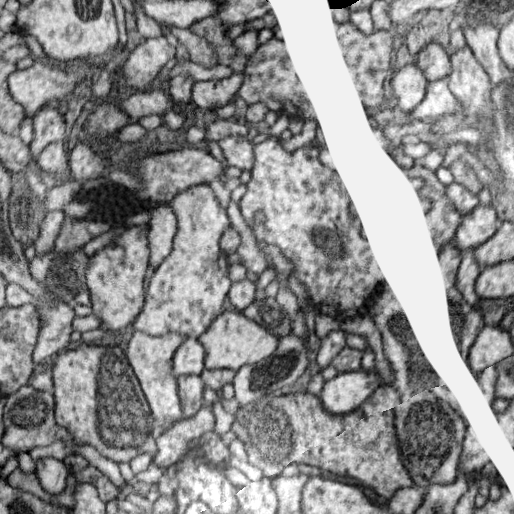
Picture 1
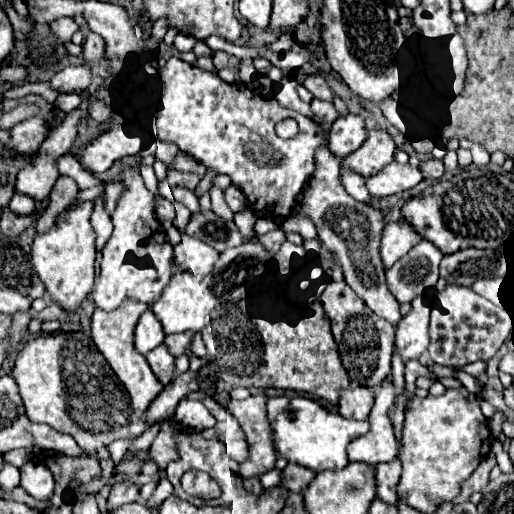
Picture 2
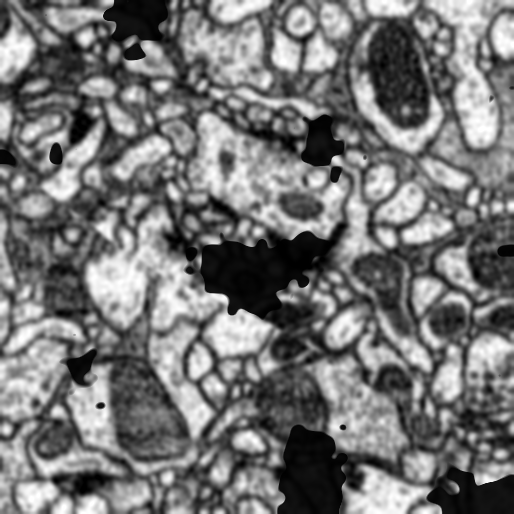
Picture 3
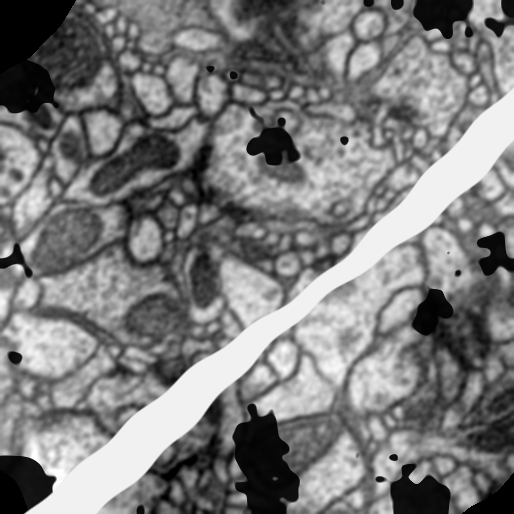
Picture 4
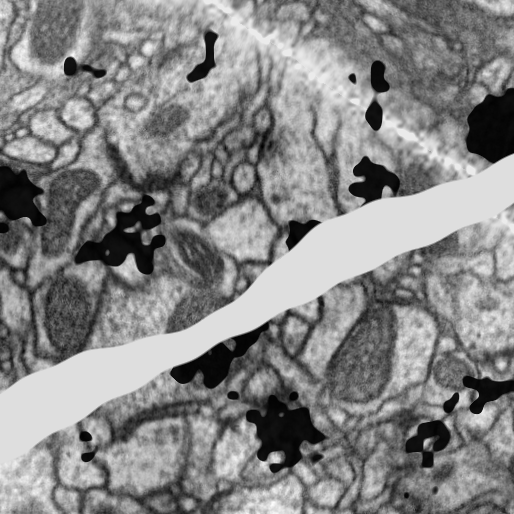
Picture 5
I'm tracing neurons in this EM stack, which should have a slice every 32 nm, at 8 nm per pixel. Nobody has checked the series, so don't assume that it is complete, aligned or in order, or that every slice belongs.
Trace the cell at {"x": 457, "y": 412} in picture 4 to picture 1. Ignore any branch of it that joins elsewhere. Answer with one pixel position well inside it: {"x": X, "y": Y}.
{"x": 42, "y": 265}

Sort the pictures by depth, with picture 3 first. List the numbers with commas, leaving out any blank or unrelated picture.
3, 2, 5, 1, 4

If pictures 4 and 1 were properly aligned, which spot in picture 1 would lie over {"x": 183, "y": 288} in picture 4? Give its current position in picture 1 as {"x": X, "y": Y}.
{"x": 277, "y": 393}

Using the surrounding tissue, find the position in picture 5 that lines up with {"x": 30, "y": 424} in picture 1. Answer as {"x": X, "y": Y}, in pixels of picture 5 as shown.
{"x": 449, "y": 386}

